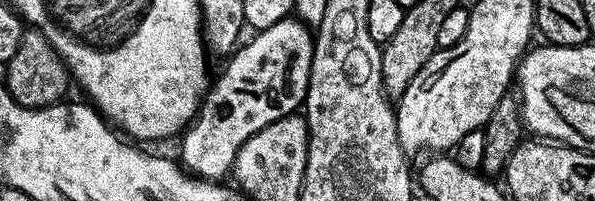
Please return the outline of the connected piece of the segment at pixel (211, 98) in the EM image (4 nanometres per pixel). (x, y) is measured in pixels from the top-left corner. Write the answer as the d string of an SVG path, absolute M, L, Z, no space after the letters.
M290 17L252 37L254 39L246 38L228 56L229 64L218 79L212 80L201 100L197 118L183 132L179 159L182 166L198 178L222 180L222 176L232 170L239 149L252 135L283 117L300 112L307 97L314 32L300 18Z

